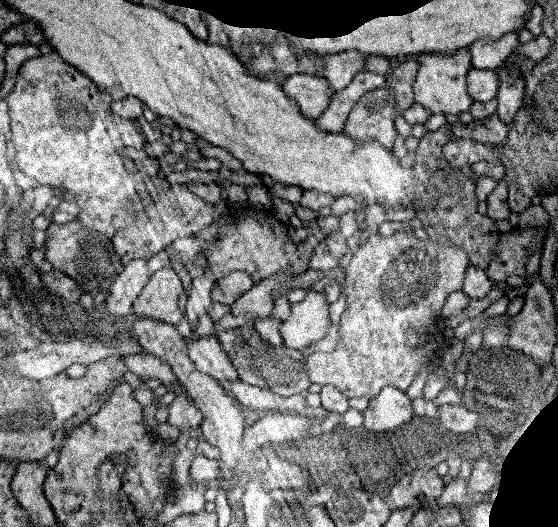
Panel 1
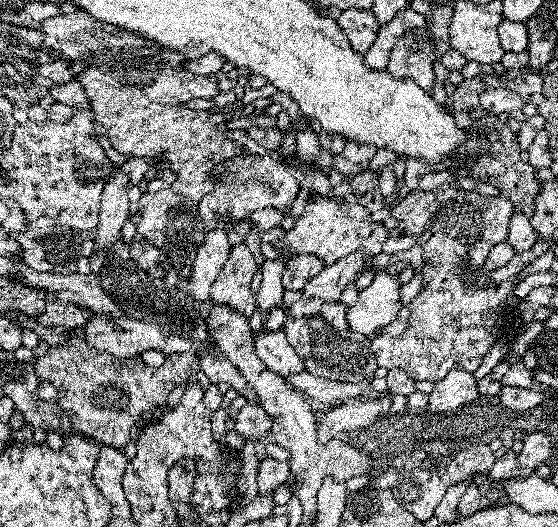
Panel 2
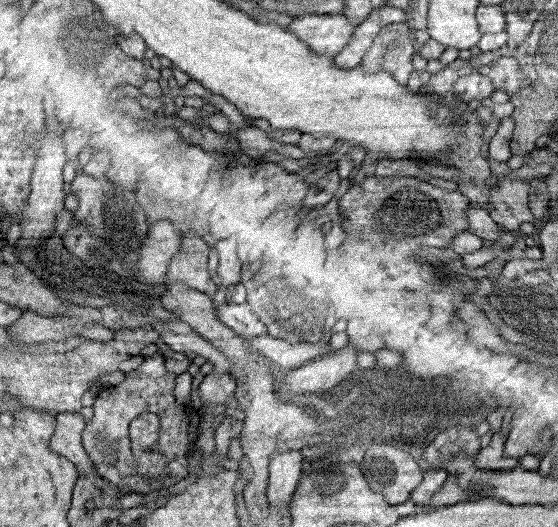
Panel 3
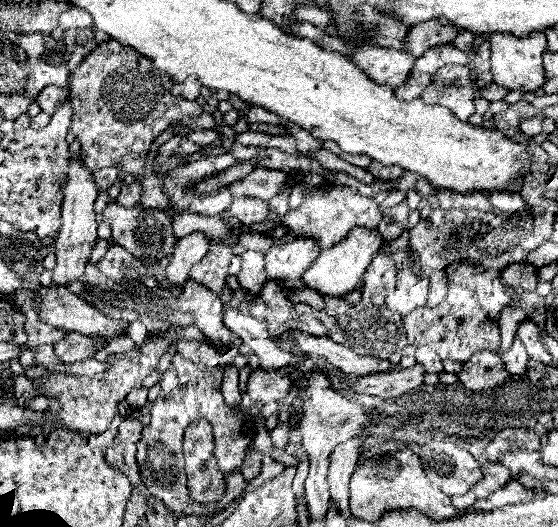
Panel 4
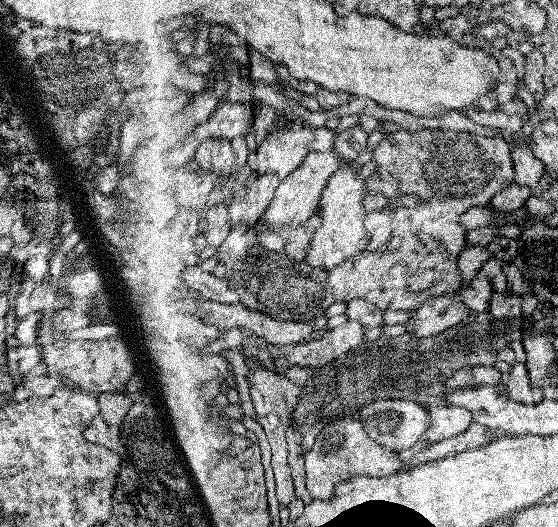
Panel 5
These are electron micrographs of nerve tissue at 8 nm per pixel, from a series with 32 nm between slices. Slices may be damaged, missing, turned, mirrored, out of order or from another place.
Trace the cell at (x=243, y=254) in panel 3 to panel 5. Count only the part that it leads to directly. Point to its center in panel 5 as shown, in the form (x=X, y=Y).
(x=253, y=205)

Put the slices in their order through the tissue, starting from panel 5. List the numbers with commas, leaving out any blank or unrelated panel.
5, 4, 3, 2, 1

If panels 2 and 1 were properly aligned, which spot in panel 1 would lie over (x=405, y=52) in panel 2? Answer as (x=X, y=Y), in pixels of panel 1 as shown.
(x=365, y=113)

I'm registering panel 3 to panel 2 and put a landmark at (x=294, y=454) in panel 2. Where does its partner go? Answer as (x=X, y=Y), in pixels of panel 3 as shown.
(x=251, y=415)

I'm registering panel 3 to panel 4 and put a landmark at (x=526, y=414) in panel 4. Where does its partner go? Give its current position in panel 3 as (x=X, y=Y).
(x=477, y=410)

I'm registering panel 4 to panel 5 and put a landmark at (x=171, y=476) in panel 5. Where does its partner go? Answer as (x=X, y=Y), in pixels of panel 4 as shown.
(x=171, y=497)

